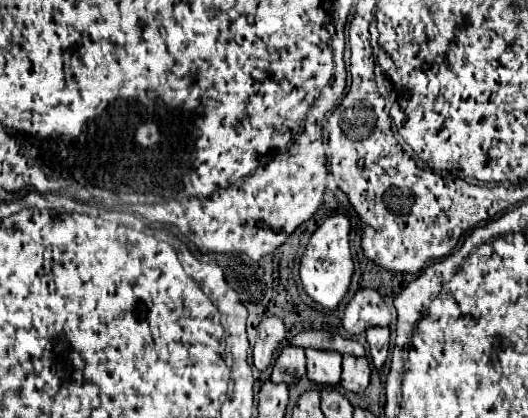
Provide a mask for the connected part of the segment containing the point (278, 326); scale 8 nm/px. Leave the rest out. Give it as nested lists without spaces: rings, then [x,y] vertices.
[[[265,317],[259,327],[257,327],[259,335],[253,347],[253,363],[259,371],[265,371],[269,367],[269,363],[273,361],[273,353],[277,349],[277,345],[283,341],[285,337],[285,325],[279,317]]]

